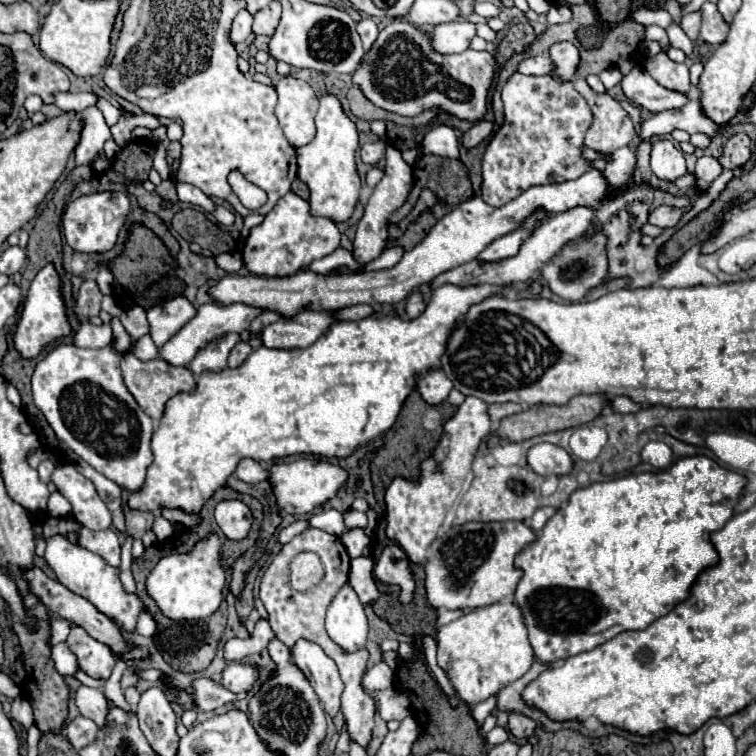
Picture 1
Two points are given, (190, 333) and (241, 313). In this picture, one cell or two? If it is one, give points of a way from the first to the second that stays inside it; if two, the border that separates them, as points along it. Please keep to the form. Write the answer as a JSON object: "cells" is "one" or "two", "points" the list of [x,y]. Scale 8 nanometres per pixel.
{"cells":"one","points":[[237,313]]}

